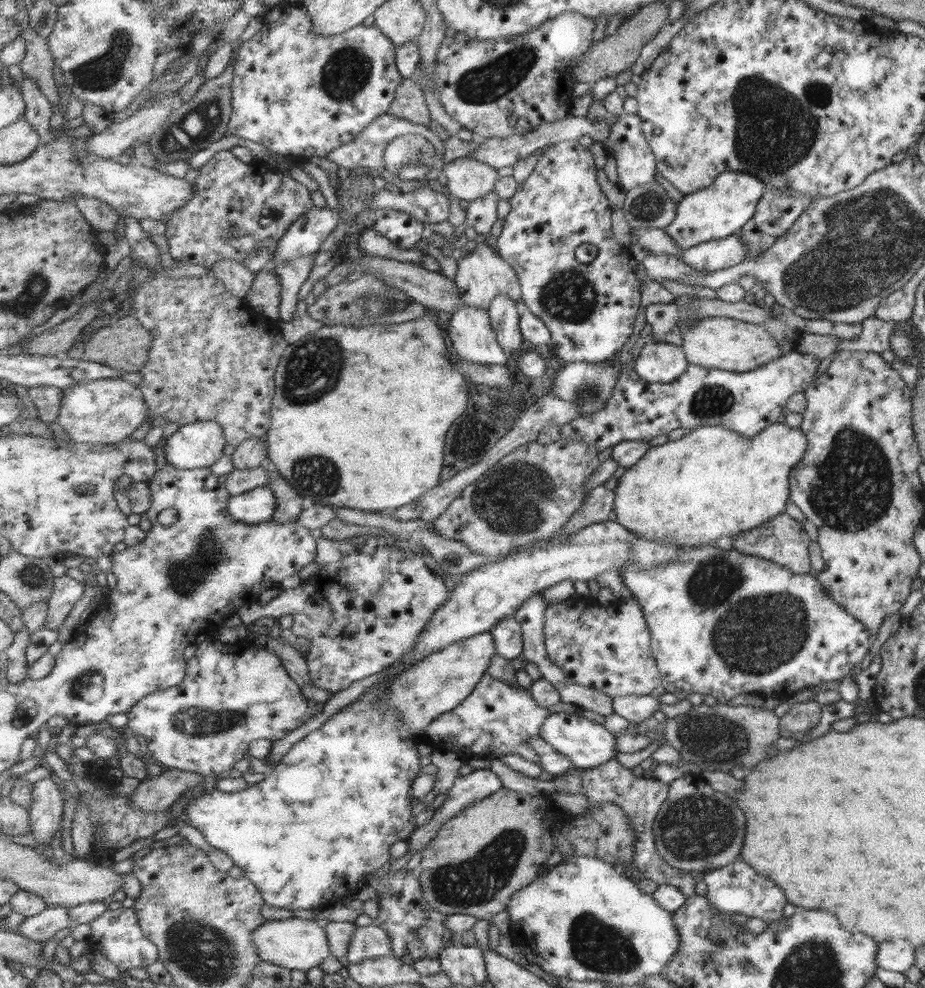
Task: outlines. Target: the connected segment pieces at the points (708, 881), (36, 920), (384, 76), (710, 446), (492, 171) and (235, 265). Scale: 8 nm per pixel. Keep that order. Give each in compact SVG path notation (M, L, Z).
M737 857L731 864L702 872L705 884L705 898L722 915L743 914L749 918L761 918L770 923L781 918L783 906L787 904L782 890L768 878L759 876L748 863Z
M50 906L41 914L26 917L25 922L17 927L18 933L37 942L46 942L63 928L77 926L70 917L67 906Z
M284 2L263 18L263 28L238 50L232 84L233 114L228 133L292 156L301 162L326 157L364 133L376 118L387 114L404 76L397 69L397 50L376 26L357 26L339 37L315 34L311 16L301 4Z
M772 422L763 430L760 430L753 436L741 436L732 430L727 430L724 426L703 426L699 429L691 429L689 433L680 439L667 441L662 445L651 447L645 456L637 464L626 468L617 490L615 490L615 508L617 522L631 532L647 538L655 543L671 543L675 547L687 549L689 547L699 547L702 545L711 545L720 537L732 536L740 531L749 531L752 528L762 525L769 521L773 516L785 513L786 503L789 502L789 484L788 476L792 466L796 465L799 457L804 454L806 447L805 435L799 428L791 428L784 423Z
M468 157L445 164L444 174L447 176L446 185L449 192L464 205L487 196L496 188L499 178L497 168Z
M223 259L212 266L212 274L236 297L245 299L255 284L254 272L243 263L233 259Z

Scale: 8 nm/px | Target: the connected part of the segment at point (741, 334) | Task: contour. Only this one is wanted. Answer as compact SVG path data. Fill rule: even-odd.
M704 317L682 332L681 346L690 365L745 372L780 356L778 344L760 324L733 318Z

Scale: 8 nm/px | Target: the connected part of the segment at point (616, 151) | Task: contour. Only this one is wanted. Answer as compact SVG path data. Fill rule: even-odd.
M623 113L611 126L610 137L605 141L604 148L617 164L618 181L620 189L628 192L636 186L647 184L656 180L657 161L652 147L644 134L642 118L636 114Z

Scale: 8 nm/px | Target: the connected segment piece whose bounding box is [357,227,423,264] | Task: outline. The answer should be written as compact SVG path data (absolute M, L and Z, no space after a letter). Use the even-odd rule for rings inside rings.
M372 227L365 228L357 238L361 255L371 254L375 257L399 260L400 262L411 262L420 264L423 252L414 246L411 250L399 248L396 243L391 242L385 236L381 236Z

